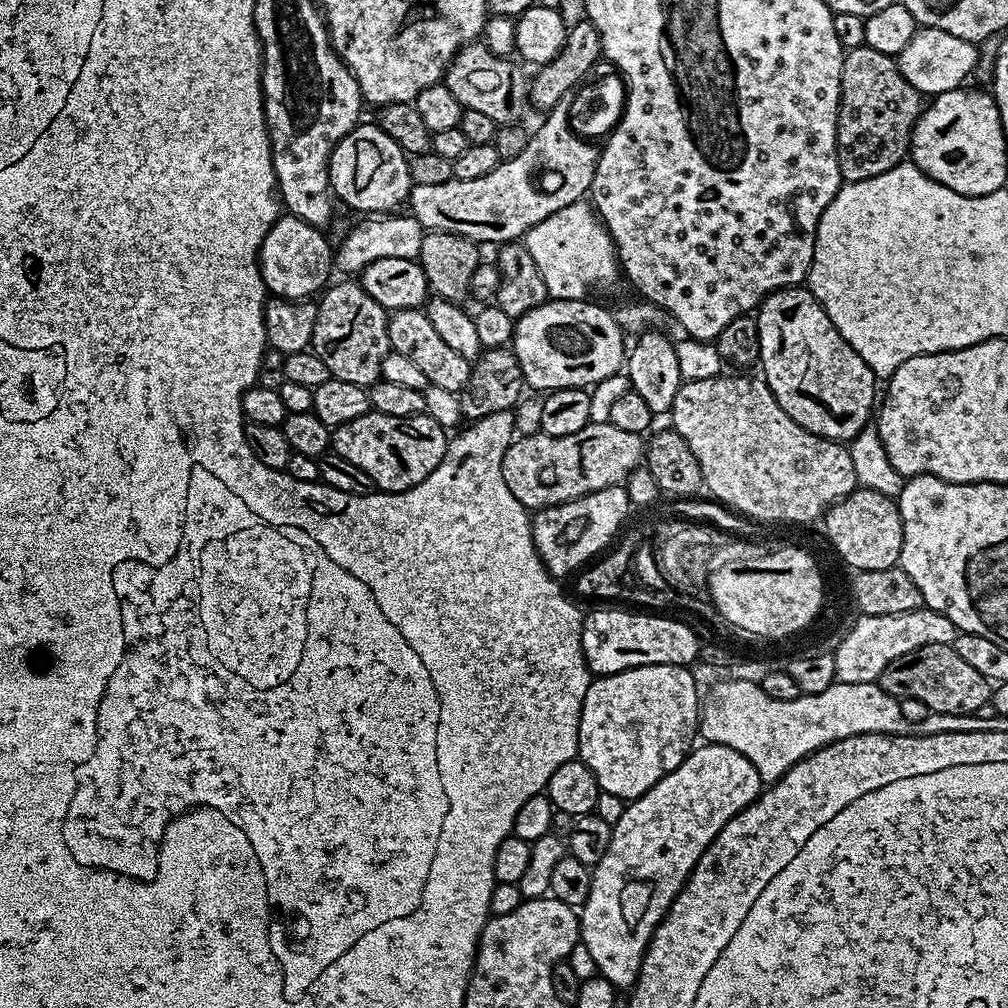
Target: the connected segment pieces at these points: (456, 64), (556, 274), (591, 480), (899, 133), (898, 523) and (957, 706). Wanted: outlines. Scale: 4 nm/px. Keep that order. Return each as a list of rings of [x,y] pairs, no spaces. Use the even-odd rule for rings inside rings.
[[[482,42],[465,44],[448,66],[444,73],[442,83],[449,88],[450,93],[458,100],[461,107],[470,110],[478,110],[486,114],[498,125],[519,124],[525,118],[524,111],[530,108],[530,76],[527,76],[522,69],[516,68],[517,61],[507,56],[495,56]]]
[[[579,200],[562,210],[554,210],[550,218],[542,218],[525,232],[522,243],[530,250],[542,282],[546,282],[549,297],[554,300],[582,300],[591,288],[604,288],[618,276],[618,257],[612,235],[604,227],[596,209],[591,203]]]
[[[590,422],[574,434],[561,436],[551,436],[539,430],[533,431],[533,436],[517,435],[502,458],[502,478],[506,478],[510,494],[514,494],[514,498],[518,498],[524,508],[539,510],[565,504],[574,498],[582,498],[615,484],[623,485],[628,475],[635,468],[641,467],[646,447],[645,437],[641,434],[630,434],[627,430],[618,430],[618,426],[607,422],[596,423]]]
[[[867,46],[845,51],[836,123],[836,153],[841,181],[862,182],[905,163],[912,147],[912,131],[922,111],[920,100],[921,92],[906,82],[893,57]]]
[[[857,486],[843,500],[836,501],[822,517],[832,548],[852,567],[852,570],[886,570],[900,563],[904,535],[899,503],[878,490]]]
[[[927,644],[894,658],[878,681],[880,689],[897,700],[918,698],[926,702],[929,713],[941,712],[947,716],[971,716],[989,707],[993,685],[974,666],[968,665],[951,644]]]

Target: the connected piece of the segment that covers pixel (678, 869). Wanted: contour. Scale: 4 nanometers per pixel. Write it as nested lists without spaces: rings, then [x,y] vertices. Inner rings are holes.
[[[707,742],[693,747],[684,761],[670,774],[666,774],[646,794],[642,794],[625,807],[622,818],[612,825],[610,847],[591,869],[589,896],[579,909],[580,938],[594,957],[597,973],[604,976],[618,990],[631,989],[636,983],[642,958],[652,940],[656,927],[668,912],[676,895],[688,882],[698,858],[714,842],[714,838],[746,806],[755,802],[762,791],[760,775],[738,750],[725,744]]]

